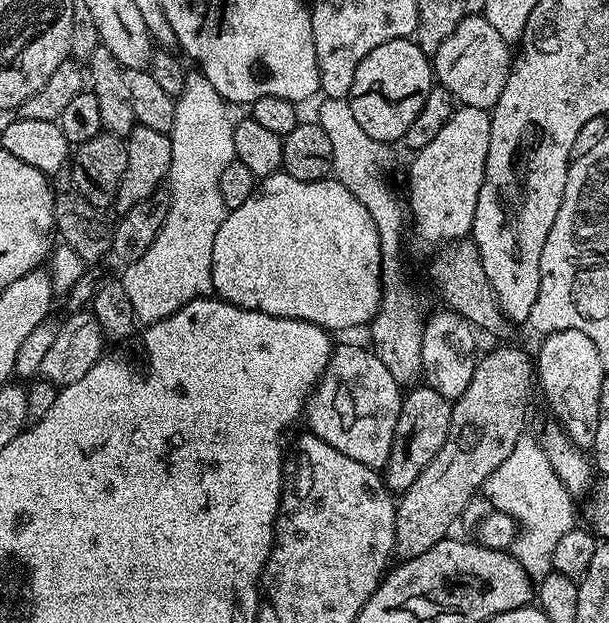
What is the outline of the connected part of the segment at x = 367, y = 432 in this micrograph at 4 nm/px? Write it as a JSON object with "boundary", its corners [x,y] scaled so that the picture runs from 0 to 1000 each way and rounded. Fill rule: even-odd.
{"boundary":[[[568,551],[563,557],[547,559],[539,586],[529,600],[529,610],[509,631],[502,644],[499,679],[504,679],[507,697],[525,701],[545,721],[558,721],[565,734],[578,734],[578,740],[591,740],[591,746],[604,746],[616,753],[632,751],[640,737],[640,716],[650,695],[650,676],[657,669],[660,655],[662,623],[637,599],[631,579],[614,570],[612,562],[580,557]]]}

